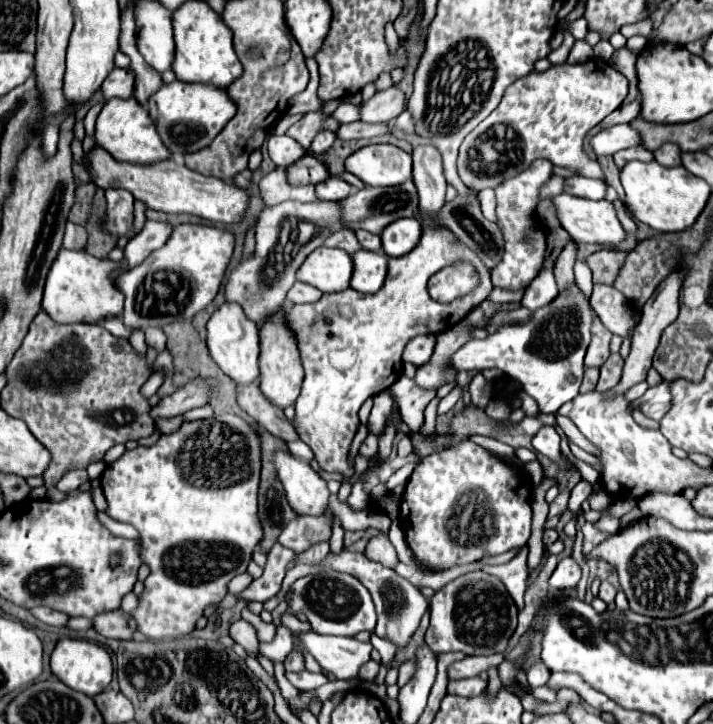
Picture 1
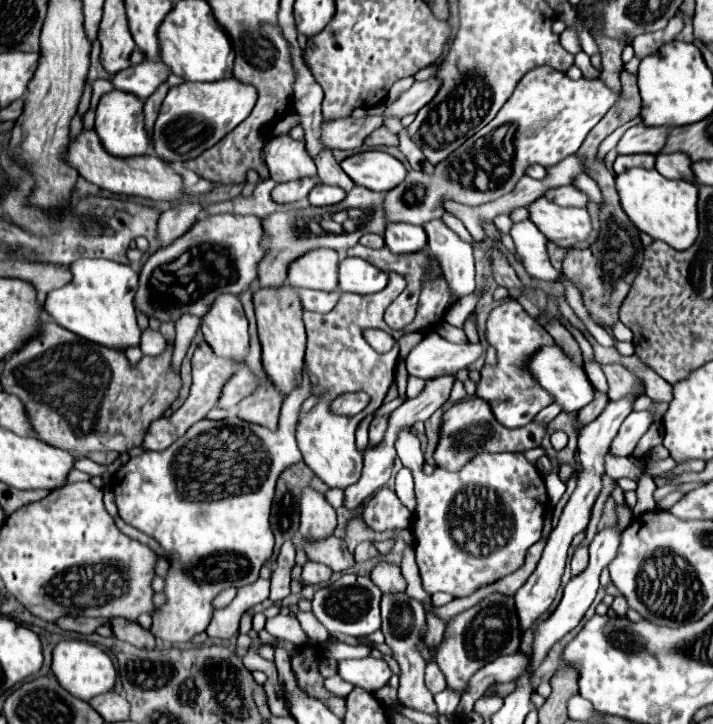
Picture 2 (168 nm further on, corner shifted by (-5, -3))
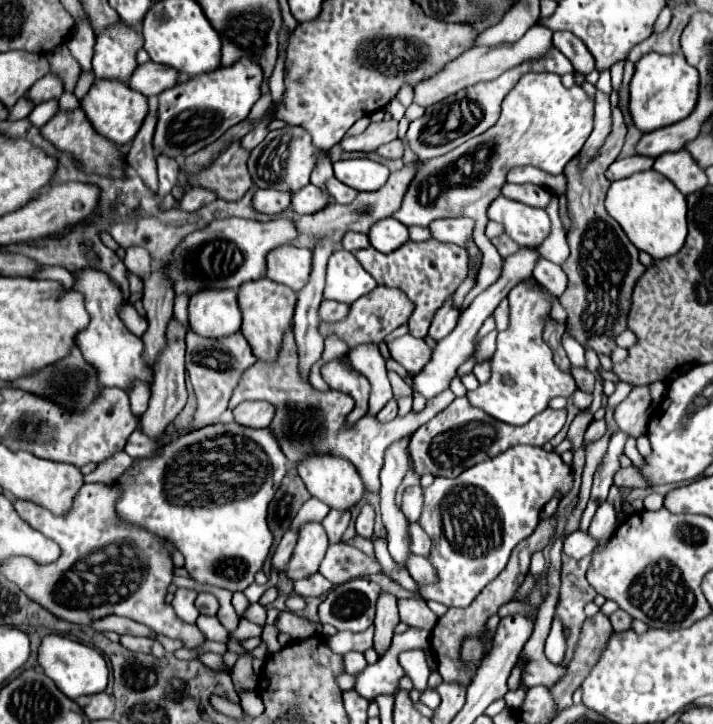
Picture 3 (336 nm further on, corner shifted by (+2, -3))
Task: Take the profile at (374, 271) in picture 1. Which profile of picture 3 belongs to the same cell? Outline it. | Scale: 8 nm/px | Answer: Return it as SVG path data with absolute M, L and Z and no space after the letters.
M338 250L330 256L324 298L350 304L356 298L370 294L376 286L376 280L360 266L360 262L356 262L354 254Z

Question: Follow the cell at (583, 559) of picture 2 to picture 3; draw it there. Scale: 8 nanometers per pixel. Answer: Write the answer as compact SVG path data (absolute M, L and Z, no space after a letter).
M572 532L564 540L564 554L568 554L574 560L582 560L584 556L592 554L592 550L597 544L598 542L592 536L588 536L586 532Z

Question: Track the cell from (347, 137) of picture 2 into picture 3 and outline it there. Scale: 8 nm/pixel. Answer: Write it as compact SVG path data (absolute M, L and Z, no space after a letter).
M382 120L382 122L372 122L362 134L356 136L344 136L340 140L342 150L346 152L372 152L376 150L380 144L386 144L390 140L396 138L396 130L398 130L398 122L396 120Z

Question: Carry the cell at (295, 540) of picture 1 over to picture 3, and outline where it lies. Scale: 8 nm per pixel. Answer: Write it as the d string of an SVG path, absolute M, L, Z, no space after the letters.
M332 544L320 564L320 574L326 576L332 584L342 584L350 578L362 574L376 574L380 572L380 564L374 558L364 556L350 544Z

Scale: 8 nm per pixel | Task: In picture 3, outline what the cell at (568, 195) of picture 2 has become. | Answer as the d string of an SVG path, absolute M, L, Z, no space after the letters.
M504 184L502 194L508 196L510 200L518 200L534 208L548 208L552 200L550 190L536 184Z

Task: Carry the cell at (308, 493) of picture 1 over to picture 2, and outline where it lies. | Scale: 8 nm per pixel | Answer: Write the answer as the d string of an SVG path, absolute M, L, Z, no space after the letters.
M305 488L301 496L301 534L305 540L323 540L333 534L337 526L337 516L335 510L327 504L325 496L313 488Z

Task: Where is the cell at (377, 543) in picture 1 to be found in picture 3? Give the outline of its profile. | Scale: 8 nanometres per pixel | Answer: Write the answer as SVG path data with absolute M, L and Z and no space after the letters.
M380 592L378 602L376 602L376 634L374 634L374 650L378 654L384 654L392 642L392 630L400 622L398 616L398 606L396 606L396 596L388 592Z

